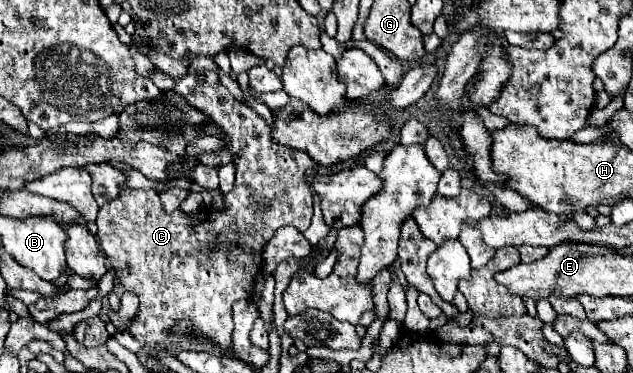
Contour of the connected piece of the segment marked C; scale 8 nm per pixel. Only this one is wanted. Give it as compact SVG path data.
M198 72L176 78L174 88L176 94L186 98L190 106L206 110L210 116L216 116L218 104L218 126L232 140L230 154L232 164L236 166L236 182L234 188L224 194L224 210L204 210L202 214L184 214L174 210L168 214L162 208L162 202L154 190L124 190L120 196L108 204L104 204L98 212L98 238L100 246L106 252L112 268L118 274L118 280L128 292L138 294L140 310L138 322L130 328L130 334L146 344L164 344L168 342L168 328L172 328L178 320L188 318L194 322L194 328L180 338L186 342L188 336L206 336L222 348L232 348L232 304L242 298L252 298L254 278L262 266L262 248L272 238L272 234L280 226L292 224L300 232L310 226L312 218L312 194L304 180L304 172L312 166L310 158L302 150L294 150L290 146L278 144L272 140L272 130L262 116L258 116L246 104L240 104L218 80L216 72L206 72L206 82L198 82Z

